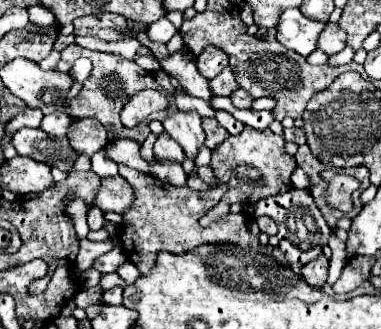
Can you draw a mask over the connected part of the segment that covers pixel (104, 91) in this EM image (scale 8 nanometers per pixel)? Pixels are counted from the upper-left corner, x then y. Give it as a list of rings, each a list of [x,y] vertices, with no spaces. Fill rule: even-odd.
[[[88,51],[86,57],[90,57],[90,61],[94,65],[92,73],[84,81],[82,91],[70,103],[66,103],[66,113],[72,119],[82,119],[82,117],[98,119],[106,127],[106,131],[108,131],[108,141],[116,141],[116,139],[128,137],[128,129],[120,123],[120,109],[126,105],[128,97],[136,95],[142,89],[158,89],[160,93],[164,93],[168,97],[168,103],[170,103],[168,105],[168,113],[176,111],[174,97],[162,85],[156,83],[152,73],[144,71],[136,63],[132,63],[132,61],[128,61],[128,59],[120,57],[120,55],[106,55],[106,53],[96,53],[96,51]]]

